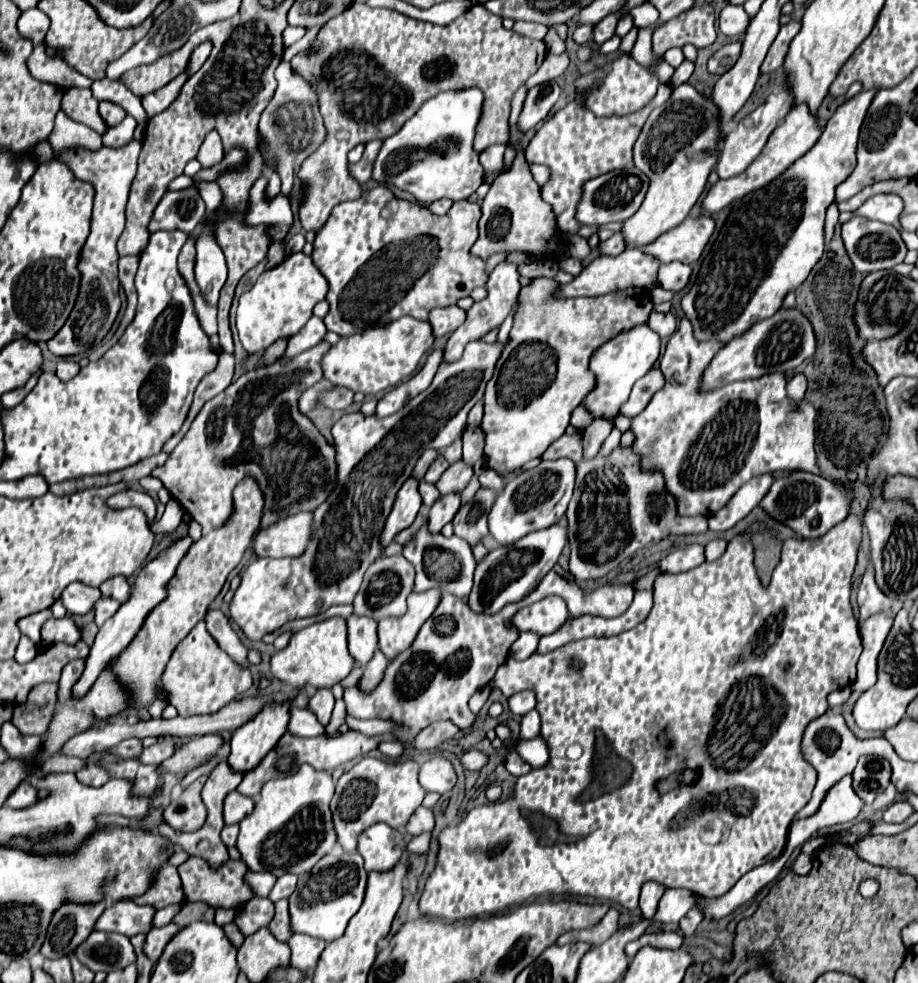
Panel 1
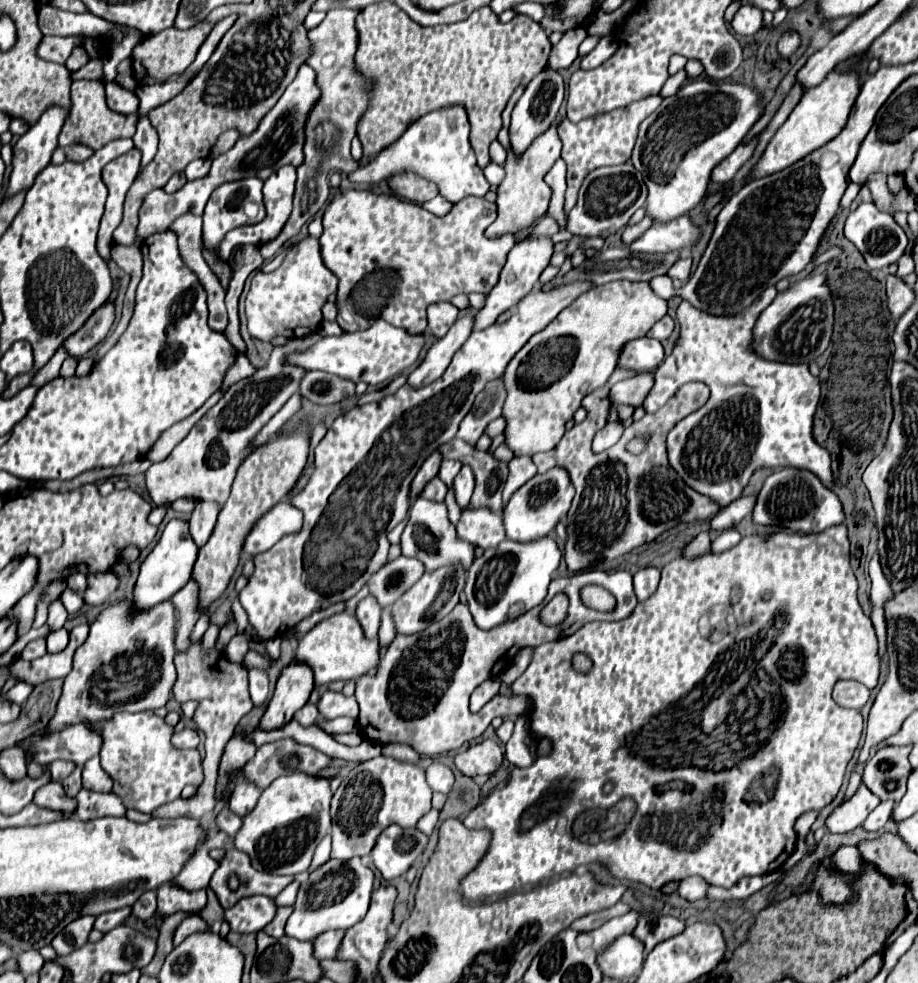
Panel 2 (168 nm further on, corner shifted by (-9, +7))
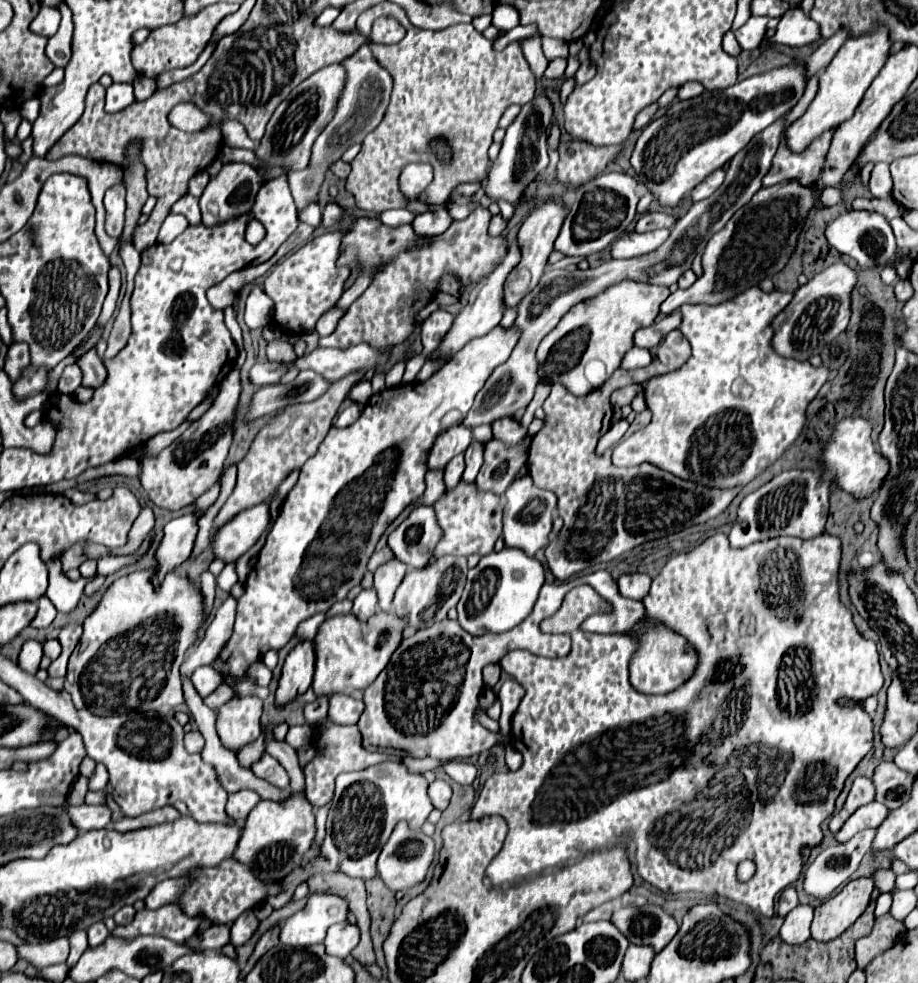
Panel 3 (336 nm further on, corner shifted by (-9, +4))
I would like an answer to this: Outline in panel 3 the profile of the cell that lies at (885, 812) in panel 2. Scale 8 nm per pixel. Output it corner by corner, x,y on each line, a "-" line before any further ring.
865,829
847,843
827,847
805,871
805,891
813,897
829,897
851,873
859,867
865,853
869,853
877,829

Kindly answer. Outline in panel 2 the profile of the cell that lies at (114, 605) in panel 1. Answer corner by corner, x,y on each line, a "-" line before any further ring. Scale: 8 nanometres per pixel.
101,572
97,576
87,576
87,590
83,592
85,604
99,606
107,600
111,592
115,592
119,580
113,572

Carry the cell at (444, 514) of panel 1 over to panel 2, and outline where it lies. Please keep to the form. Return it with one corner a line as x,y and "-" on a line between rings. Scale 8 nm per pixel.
463,466
455,478
455,498
461,508
465,508
469,504
469,498
473,494
473,486
475,486
475,476
469,466

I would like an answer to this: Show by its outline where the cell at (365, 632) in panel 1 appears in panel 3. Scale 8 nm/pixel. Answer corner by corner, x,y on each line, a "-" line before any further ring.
363,589
353,601
353,615
359,621
367,621
377,613
377,593
373,589

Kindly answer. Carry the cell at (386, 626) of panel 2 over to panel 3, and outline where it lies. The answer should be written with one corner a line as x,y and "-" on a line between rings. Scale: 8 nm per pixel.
397,559
387,561
385,565
381,565
375,571
375,591
379,595
379,609
381,611
391,611
393,595
395,595
395,591
399,587
401,579
405,577
405,573
407,573
405,563
401,563

